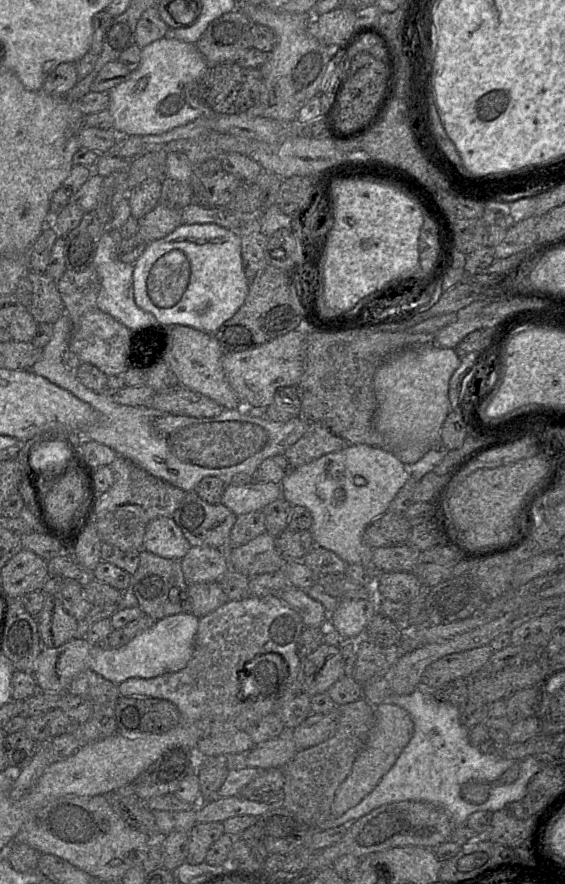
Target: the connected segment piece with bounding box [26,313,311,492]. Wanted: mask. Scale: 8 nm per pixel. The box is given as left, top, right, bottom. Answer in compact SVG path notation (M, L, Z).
M64 313L53 323L52 337L42 349L41 359L26 370L69 391L105 417L105 426L91 428L85 439L112 448L149 474L185 492L194 491L198 483L208 476L230 479L242 472L254 476L265 459L284 455L310 429L311 423L301 417L287 422L273 422L245 413L242 405L235 409L223 409L216 417L196 418L165 413L151 406L115 403L104 392L86 388L76 374L64 365L62 356L69 348L72 333L73 321Z

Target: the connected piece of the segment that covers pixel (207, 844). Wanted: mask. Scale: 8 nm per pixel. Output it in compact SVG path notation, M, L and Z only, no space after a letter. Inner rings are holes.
M221 822L196 823L189 832L189 850L186 862L197 865L205 861L210 847L224 834Z

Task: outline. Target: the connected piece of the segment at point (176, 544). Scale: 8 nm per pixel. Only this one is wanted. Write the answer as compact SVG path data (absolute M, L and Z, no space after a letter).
M157 517L146 526L142 550L162 558L181 560L191 547L171 517Z

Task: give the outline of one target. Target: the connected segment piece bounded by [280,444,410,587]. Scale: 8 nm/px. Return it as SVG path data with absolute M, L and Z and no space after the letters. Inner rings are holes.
M348 444L342 450L294 467L280 485L282 498L292 506L302 506L310 511L310 532L315 546L333 551L347 565L363 566L373 575L374 587L381 572L373 561L373 549L363 541L363 534L373 520L388 511L392 500L409 478L407 465L389 449Z

